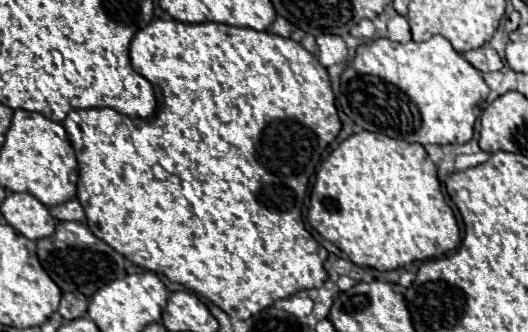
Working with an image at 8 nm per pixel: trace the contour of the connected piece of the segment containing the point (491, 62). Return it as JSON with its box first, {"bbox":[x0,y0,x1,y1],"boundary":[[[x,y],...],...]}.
{"bbox":[463,44,503,72],"boundary":[[[485,44],[485,46],[477,48],[477,50],[469,50],[463,56],[479,72],[495,72],[495,70],[503,68],[503,60],[499,58],[499,54],[489,44]]]}

